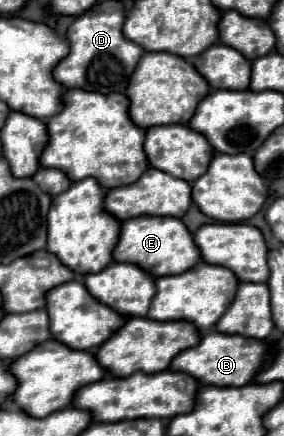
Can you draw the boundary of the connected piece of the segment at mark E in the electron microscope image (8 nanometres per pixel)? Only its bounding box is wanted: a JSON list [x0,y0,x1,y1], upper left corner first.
[113,216,201,278]

